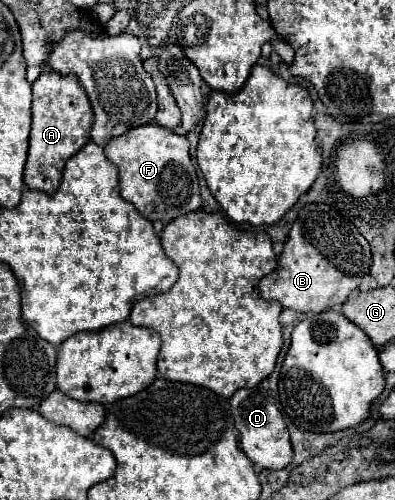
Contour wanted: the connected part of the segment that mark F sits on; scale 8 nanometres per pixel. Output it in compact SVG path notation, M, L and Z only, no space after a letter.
M143 124L127 130L123 136L115 136L105 144L105 156L119 168L119 192L131 202L139 214L147 220L171 222L173 218L193 212L201 206L203 210L221 210L211 196L207 184L201 178L201 196L197 170L193 174L193 162L189 156L187 136L175 134L157 124Z

